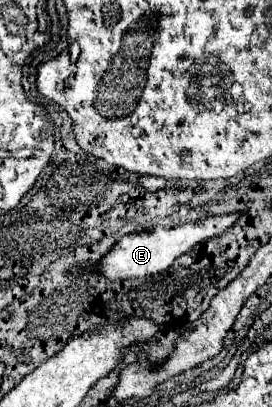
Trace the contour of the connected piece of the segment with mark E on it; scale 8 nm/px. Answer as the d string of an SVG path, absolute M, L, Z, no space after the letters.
M240 212L236 214L224 214L224 216L206 216L202 220L194 222L184 222L174 228L152 228L148 232L138 232L138 234L128 234L124 236L102 260L98 266L98 274L102 274L108 280L124 280L124 278L146 278L146 276L156 276L162 274L164 270L170 268L170 264L180 258L182 254L190 252L196 244L210 240L228 228L236 224L240 218Z

